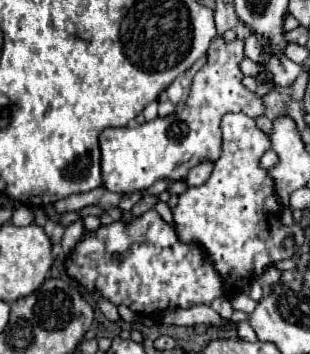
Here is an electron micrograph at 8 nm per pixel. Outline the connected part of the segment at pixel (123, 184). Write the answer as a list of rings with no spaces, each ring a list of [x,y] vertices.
[[[217,35],[207,51],[207,63],[193,77],[191,93],[181,113],[157,117],[139,127],[105,129],[101,133],[102,181],[109,191],[127,195],[147,189],[161,179],[183,180],[192,167],[193,161],[189,162],[189,159],[195,155],[195,151],[198,151],[197,164],[204,160],[215,162],[219,159],[222,151],[219,127],[225,113],[241,111],[253,119],[265,115],[263,99],[243,85],[243,73],[239,69],[239,63],[245,57],[243,49],[245,41],[235,39],[227,43],[221,35]]]

